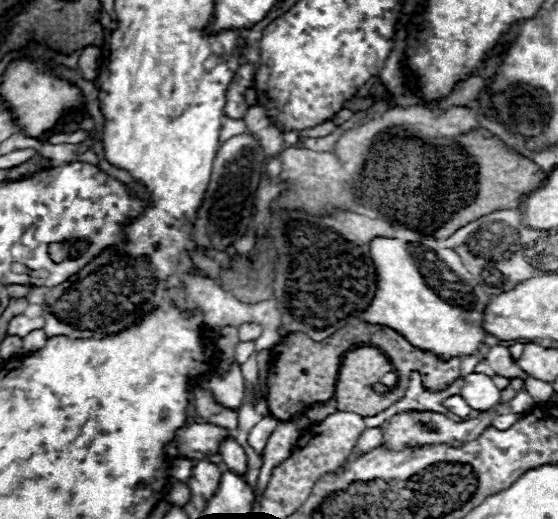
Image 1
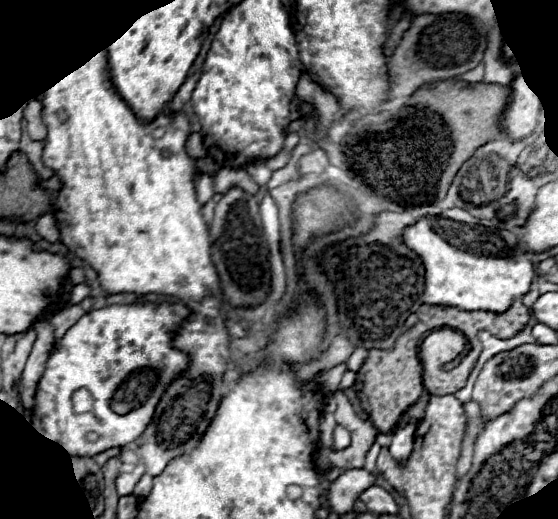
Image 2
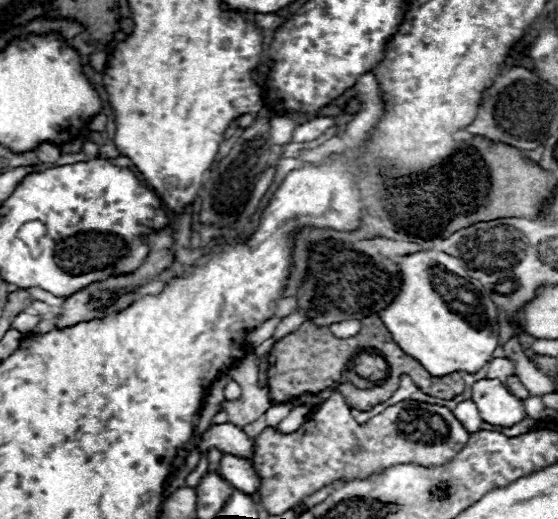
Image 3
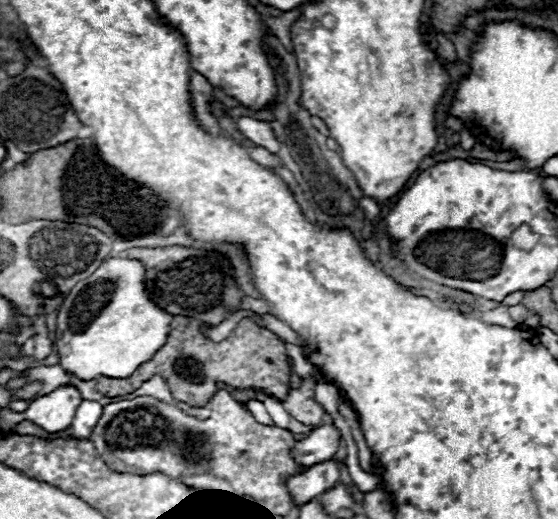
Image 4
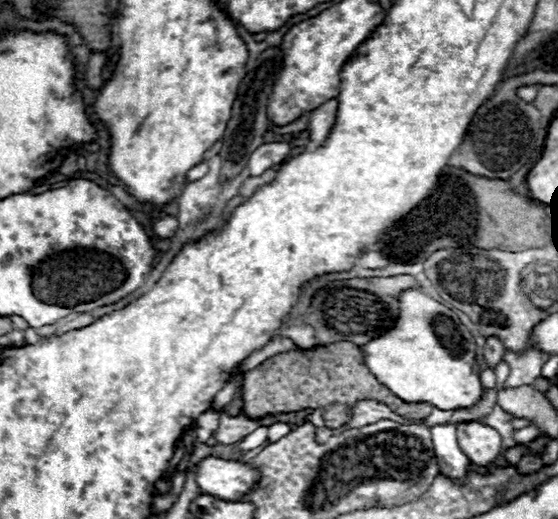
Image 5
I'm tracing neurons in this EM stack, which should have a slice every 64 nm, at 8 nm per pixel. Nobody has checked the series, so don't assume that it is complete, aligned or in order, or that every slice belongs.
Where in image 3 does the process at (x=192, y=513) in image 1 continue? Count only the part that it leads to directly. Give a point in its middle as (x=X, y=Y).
(x=213, y=493)

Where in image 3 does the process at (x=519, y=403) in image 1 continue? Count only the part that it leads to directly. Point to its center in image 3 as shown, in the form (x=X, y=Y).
(x=534, y=406)

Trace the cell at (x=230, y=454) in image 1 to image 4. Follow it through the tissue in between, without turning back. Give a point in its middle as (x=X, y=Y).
(x=309, y=484)

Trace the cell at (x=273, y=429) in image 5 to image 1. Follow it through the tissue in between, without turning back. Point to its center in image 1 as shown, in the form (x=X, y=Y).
(x=283, y=439)

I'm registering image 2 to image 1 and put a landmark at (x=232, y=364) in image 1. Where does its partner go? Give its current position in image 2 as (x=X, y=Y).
(x=329, y=415)

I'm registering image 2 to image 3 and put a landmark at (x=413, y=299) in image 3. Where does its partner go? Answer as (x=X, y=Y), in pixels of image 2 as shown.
(x=448, y=265)

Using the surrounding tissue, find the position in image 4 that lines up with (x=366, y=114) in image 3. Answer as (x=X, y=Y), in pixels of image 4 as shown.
(x=191, y=114)

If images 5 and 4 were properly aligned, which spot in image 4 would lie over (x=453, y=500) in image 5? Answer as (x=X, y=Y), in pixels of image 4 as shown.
(x=77, y=474)

